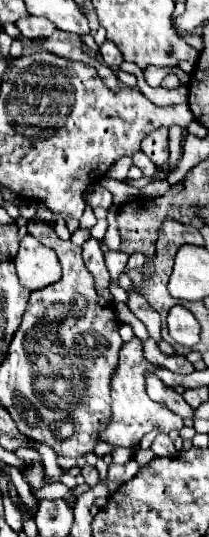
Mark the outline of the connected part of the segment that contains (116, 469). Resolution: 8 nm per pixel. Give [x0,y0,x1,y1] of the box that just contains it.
[108,460,138,484]

